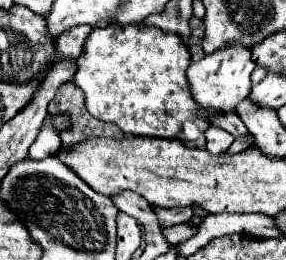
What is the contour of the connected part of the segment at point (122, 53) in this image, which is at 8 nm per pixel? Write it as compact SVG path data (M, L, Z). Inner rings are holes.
M110 25L106 29L92 29L86 39L84 51L78 57L78 71L74 75L74 85L82 89L86 99L86 109L92 117L118 125L126 135L140 137L160 137L160 139L180 139L191 148L205 144L204 131L210 127L206 119L198 115L198 105L190 93L190 83L186 79L186 69L190 65L190 51L184 41L166 33L158 27L136 25Z

